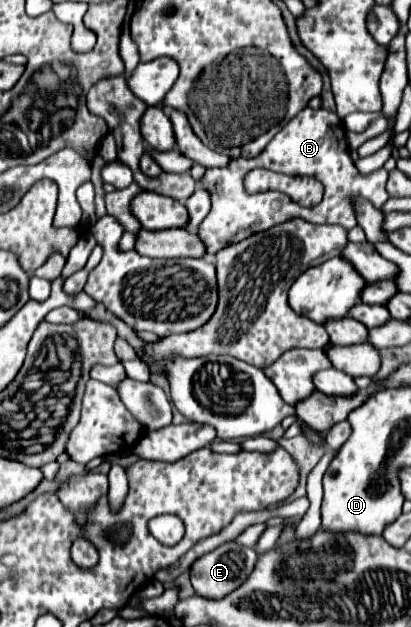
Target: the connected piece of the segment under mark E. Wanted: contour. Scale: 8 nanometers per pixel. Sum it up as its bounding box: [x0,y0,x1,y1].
[191,541,257,599]

